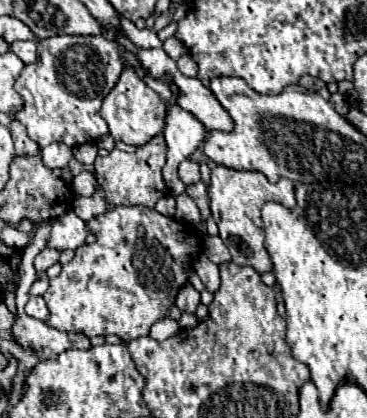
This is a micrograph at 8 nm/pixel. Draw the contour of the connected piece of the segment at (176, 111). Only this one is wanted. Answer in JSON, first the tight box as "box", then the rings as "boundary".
{"box":[164,94,206,198],"boundary":[[[172,94],[172,110],[168,110],[164,138],[168,144],[168,162],[164,166],[164,182],[170,194],[176,198],[186,192],[184,182],[178,178],[178,164],[188,158],[206,138],[206,128],[190,114],[176,106],[176,98]]]}

